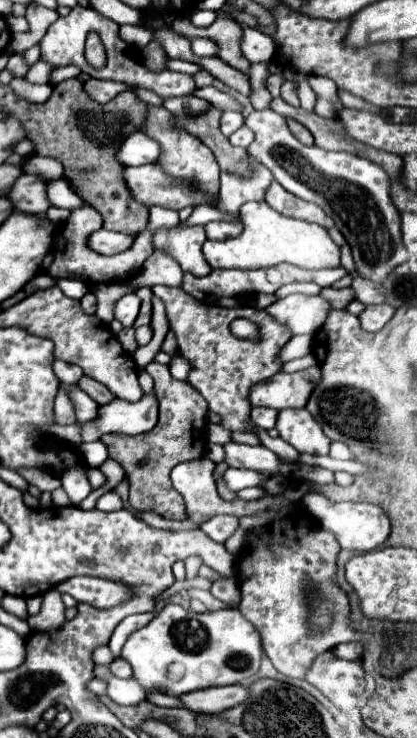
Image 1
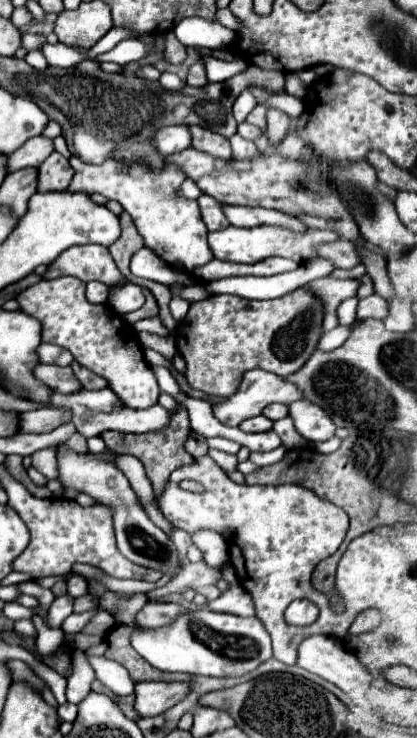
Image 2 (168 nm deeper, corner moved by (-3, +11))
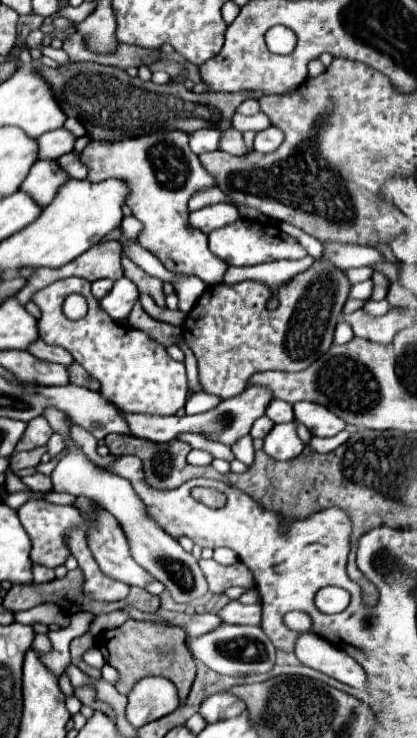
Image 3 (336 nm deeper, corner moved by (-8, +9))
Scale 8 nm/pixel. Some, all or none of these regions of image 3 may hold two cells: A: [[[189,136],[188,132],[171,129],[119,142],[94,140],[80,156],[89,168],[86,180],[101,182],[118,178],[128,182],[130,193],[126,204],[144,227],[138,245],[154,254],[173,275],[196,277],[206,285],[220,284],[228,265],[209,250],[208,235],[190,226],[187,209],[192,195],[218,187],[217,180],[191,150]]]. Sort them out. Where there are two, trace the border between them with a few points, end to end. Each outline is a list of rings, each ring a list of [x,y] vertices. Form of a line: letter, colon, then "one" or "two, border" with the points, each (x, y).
A: one

